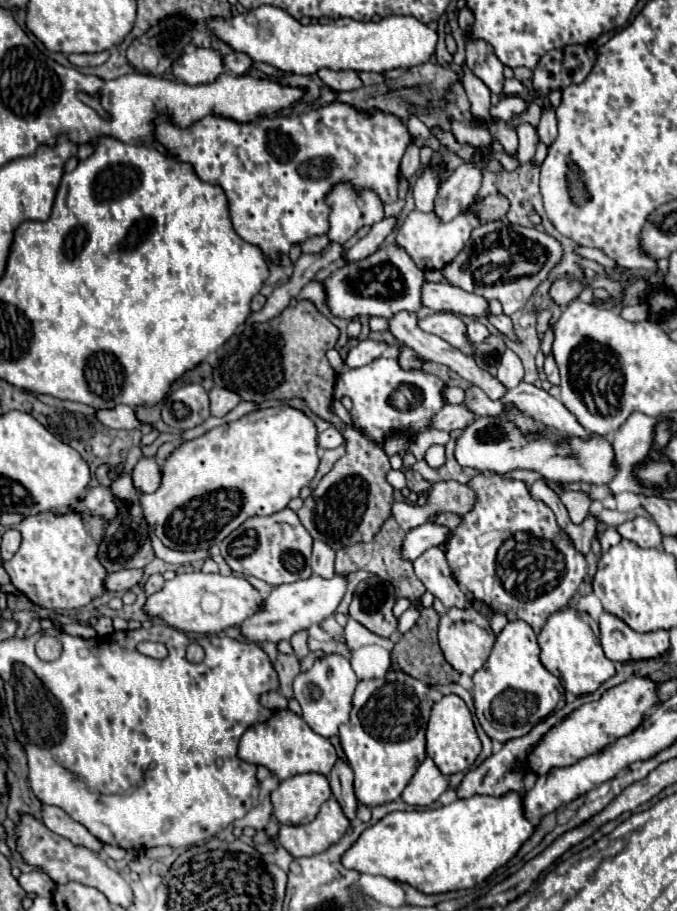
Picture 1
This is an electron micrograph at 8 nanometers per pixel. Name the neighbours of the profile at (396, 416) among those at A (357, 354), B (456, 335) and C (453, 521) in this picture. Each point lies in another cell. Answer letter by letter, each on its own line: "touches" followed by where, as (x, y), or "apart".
A: touches (368, 362)
B: apart
C: apart

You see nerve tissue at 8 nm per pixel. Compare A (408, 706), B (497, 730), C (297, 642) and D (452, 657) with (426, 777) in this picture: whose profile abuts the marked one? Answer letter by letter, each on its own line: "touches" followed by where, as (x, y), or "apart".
A: touches (412, 776)
B: apart
C: apart
D: apart

